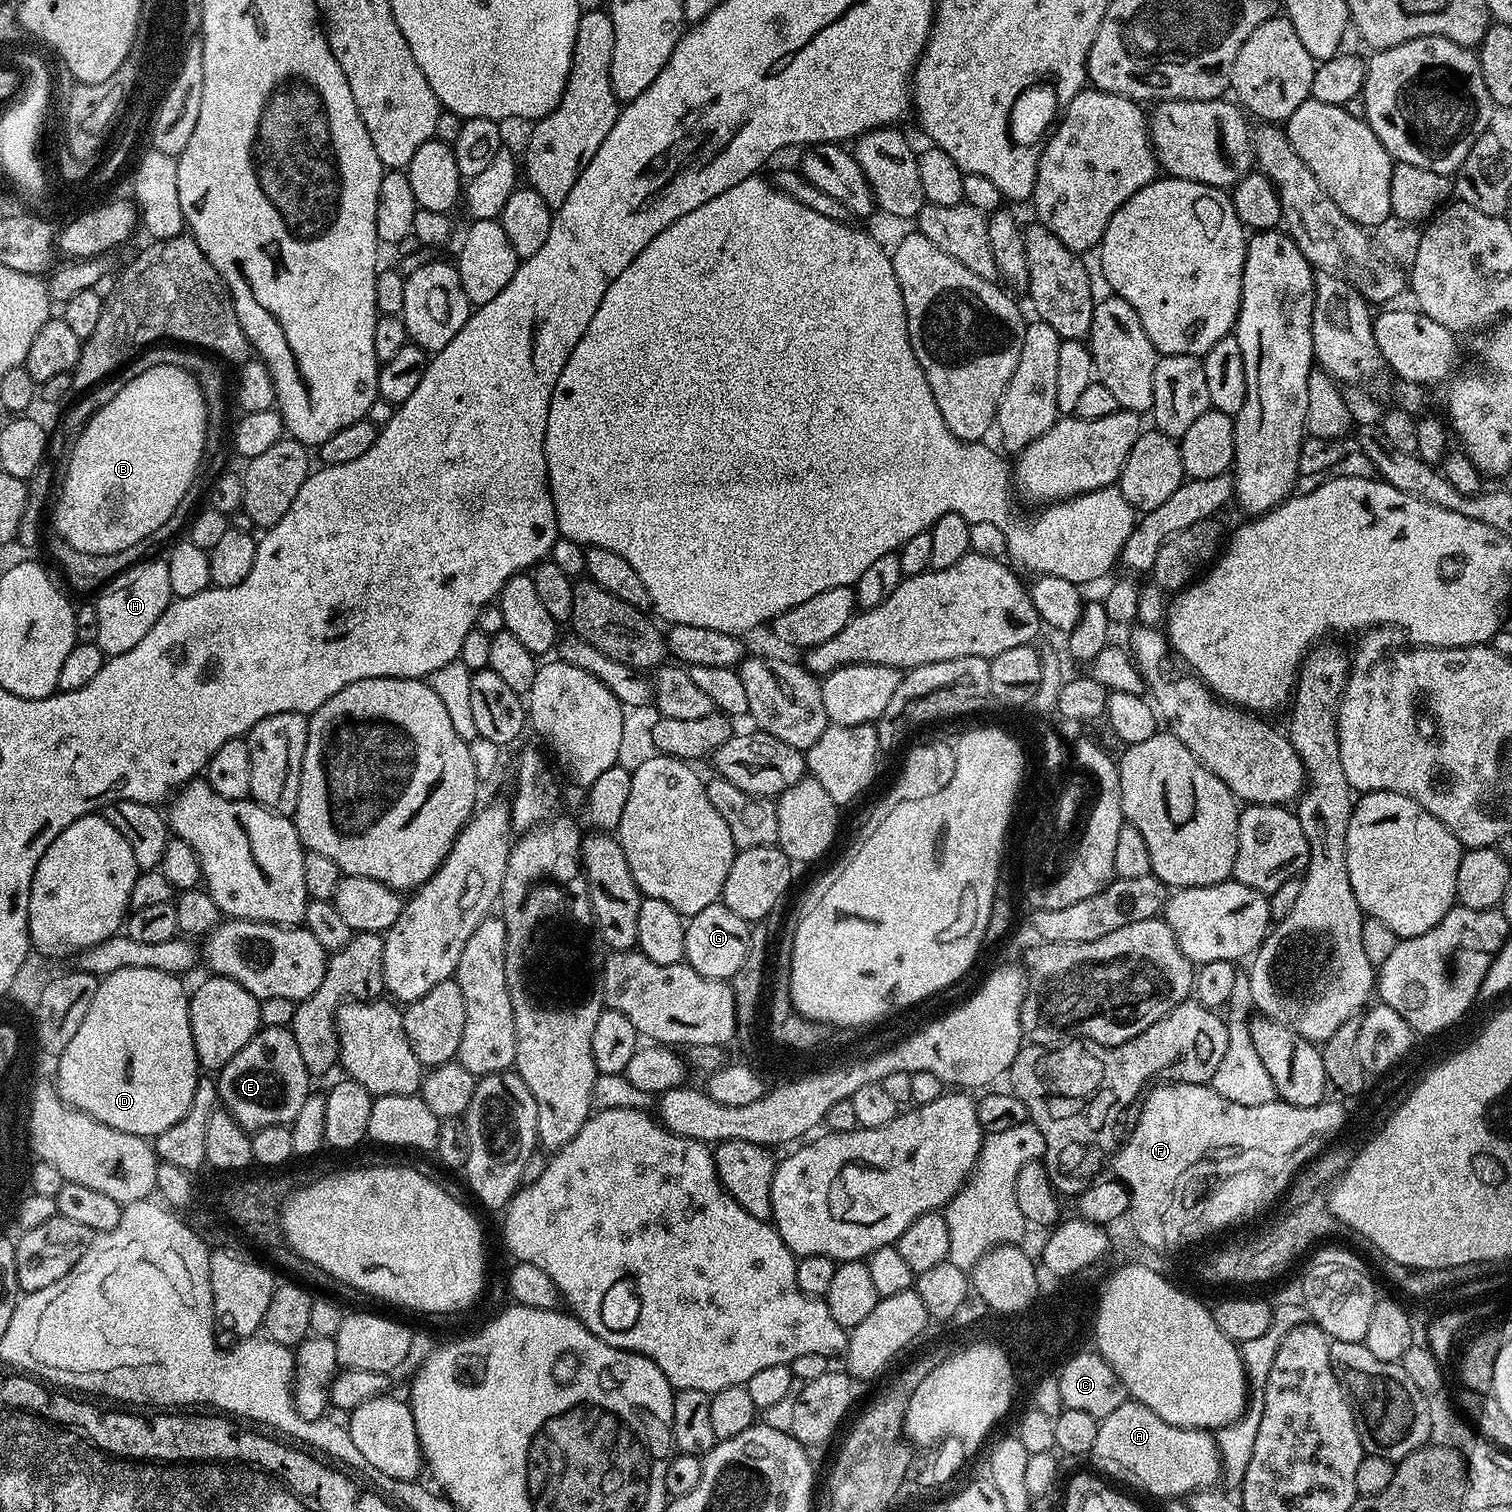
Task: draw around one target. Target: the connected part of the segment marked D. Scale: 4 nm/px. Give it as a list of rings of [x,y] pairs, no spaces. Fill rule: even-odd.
[[[153,968],[114,970],[100,980],[78,1034],[55,1061],[54,1083],[66,1103],[114,1130],[145,1138],[170,1130],[188,1113],[202,1069],[194,1050],[194,1034],[190,1034],[190,992],[180,980],[179,975]]]

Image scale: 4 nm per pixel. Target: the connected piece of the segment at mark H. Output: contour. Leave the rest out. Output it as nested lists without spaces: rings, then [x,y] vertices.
[[[145,558],[129,566],[125,572],[105,584],[95,597],[98,610],[98,638],[96,645],[104,651],[105,657],[126,654],[126,650],[134,650],[146,634],[150,634],[150,626],[162,618],[162,614],[172,603],[174,597],[170,590],[170,570],[163,559]]]

